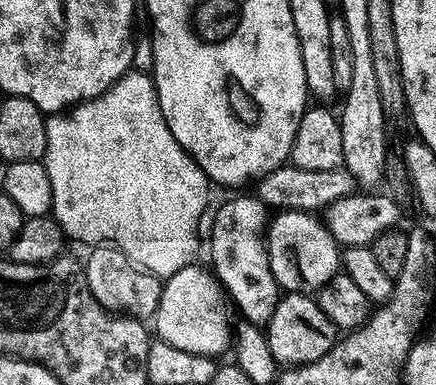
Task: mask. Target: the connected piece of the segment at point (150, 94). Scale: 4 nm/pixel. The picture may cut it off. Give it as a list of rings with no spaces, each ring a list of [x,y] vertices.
[[[131,70],[123,74],[115,84],[104,94],[100,94],[95,100],[86,100],[82,104],[75,104],[69,110],[63,110],[57,114],[46,116],[46,133],[48,134],[48,146],[44,163],[48,170],[48,178],[52,180],[52,209],[53,219],[58,221],[63,233],[74,240],[79,240],[86,246],[102,246],[107,240],[107,245],[113,246],[117,251],[126,255],[132,263],[139,268],[150,272],[159,278],[170,277],[182,267],[188,267],[194,260],[194,251],[198,248],[198,223],[202,220],[202,215],[206,212],[206,203],[210,200],[211,181],[206,179],[206,175],[200,170],[198,163],[191,158],[172,138],[172,130],[168,130],[168,122],[164,122],[164,114],[160,110],[160,102],[156,94],[156,86],[153,79],[147,73]]]

